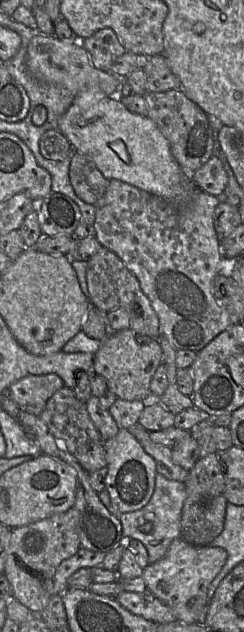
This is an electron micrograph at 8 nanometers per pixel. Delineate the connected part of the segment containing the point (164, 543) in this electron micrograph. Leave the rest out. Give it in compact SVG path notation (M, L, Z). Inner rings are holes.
M156 475L155 489L150 501L141 509L118 515L124 538L134 538L142 542L148 552L149 563L162 559L170 544L181 537L181 515L186 499L185 482L170 480Z

